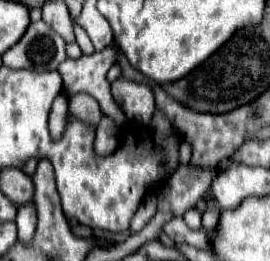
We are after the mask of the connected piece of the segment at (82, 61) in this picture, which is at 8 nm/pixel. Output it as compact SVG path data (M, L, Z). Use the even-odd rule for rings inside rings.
M108 46L106 50L94 52L90 56L82 56L78 60L64 60L58 66L58 72L62 76L62 90L66 90L66 96L86 92L92 94L102 112L110 116L118 126L126 122L126 116L118 110L116 102L110 94L110 82L106 80L106 72L116 64L118 60L118 48Z

